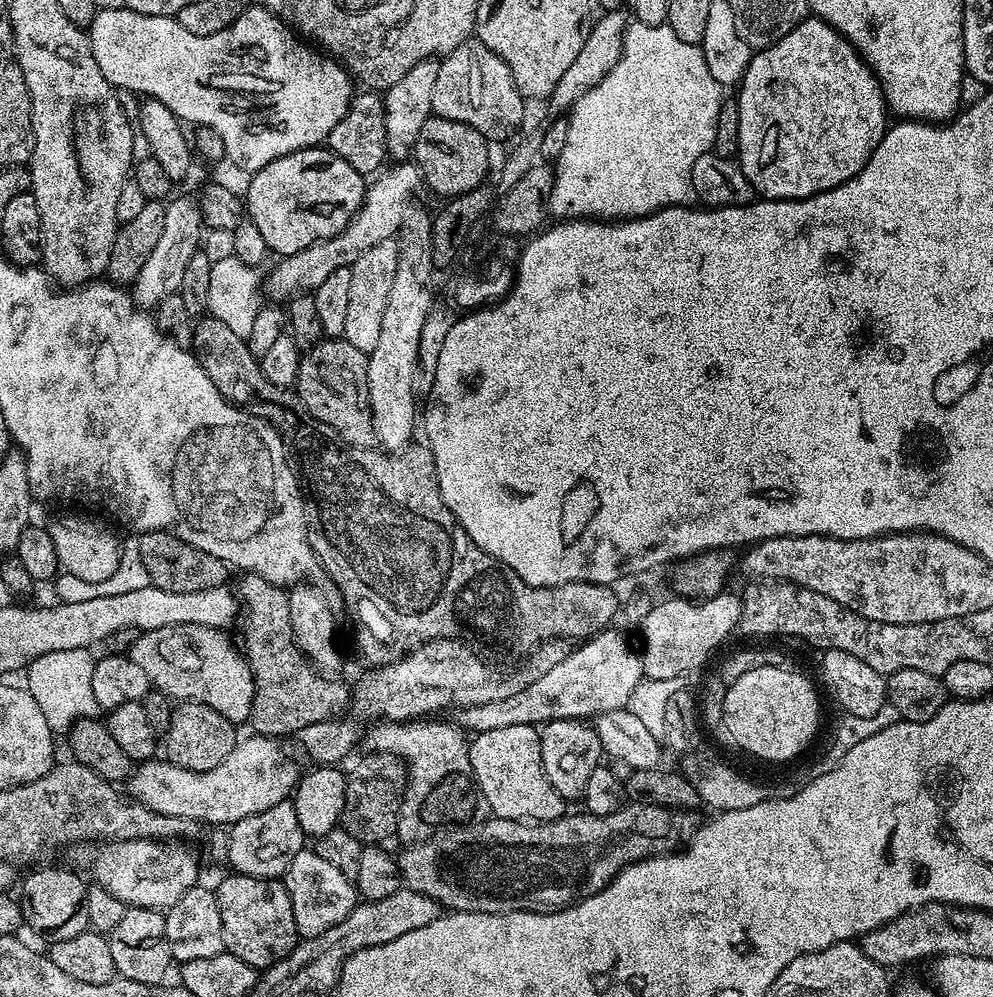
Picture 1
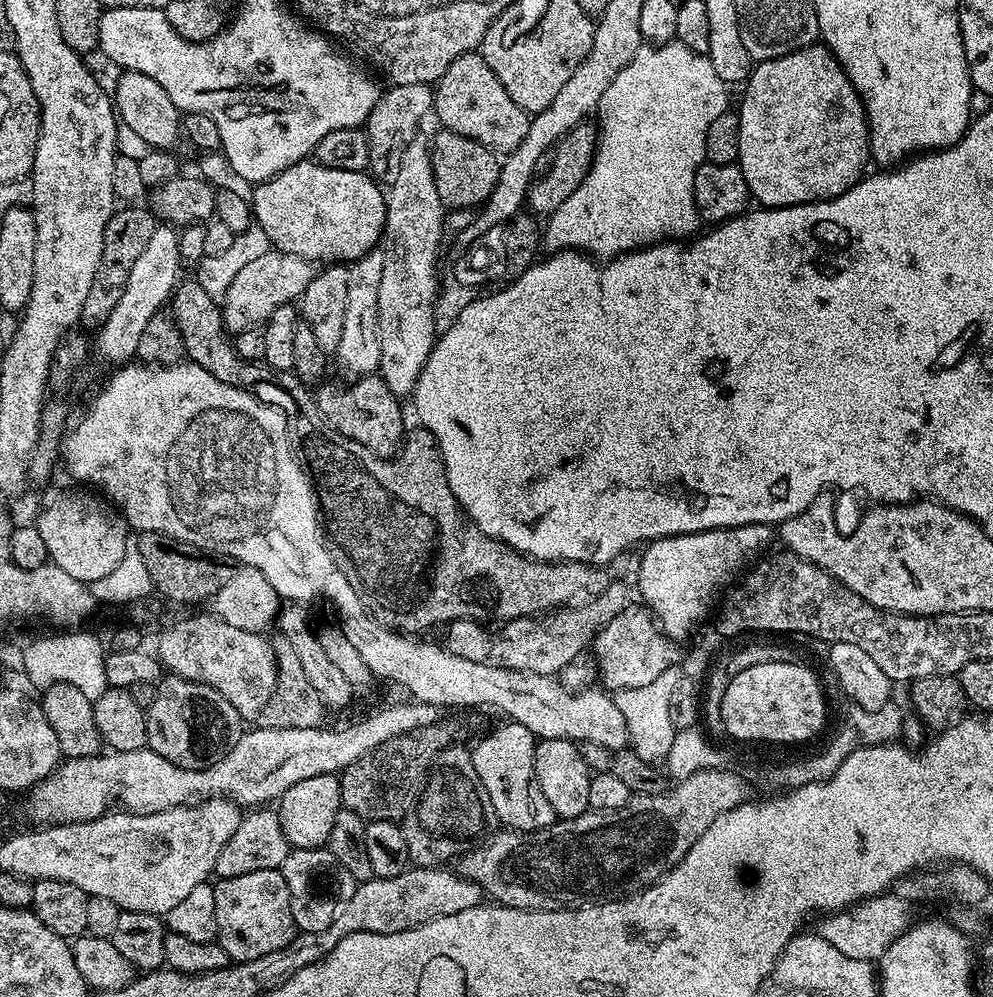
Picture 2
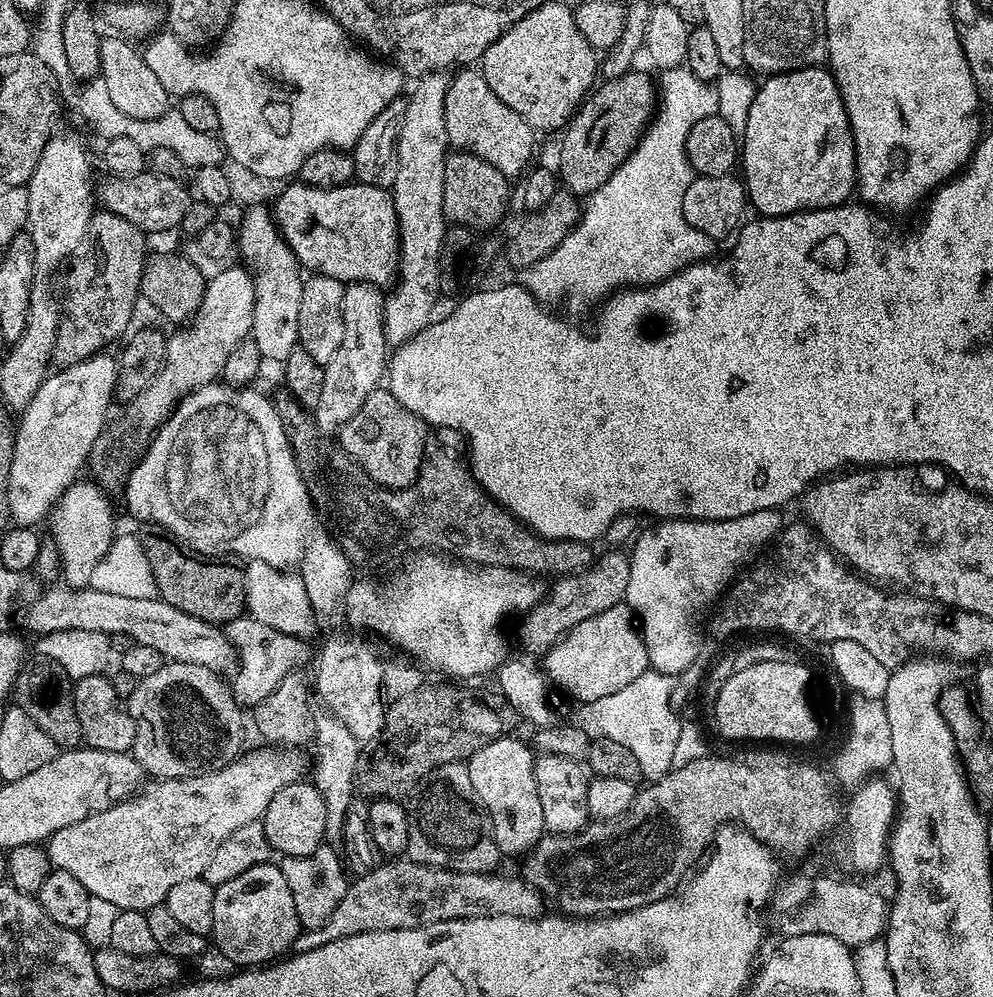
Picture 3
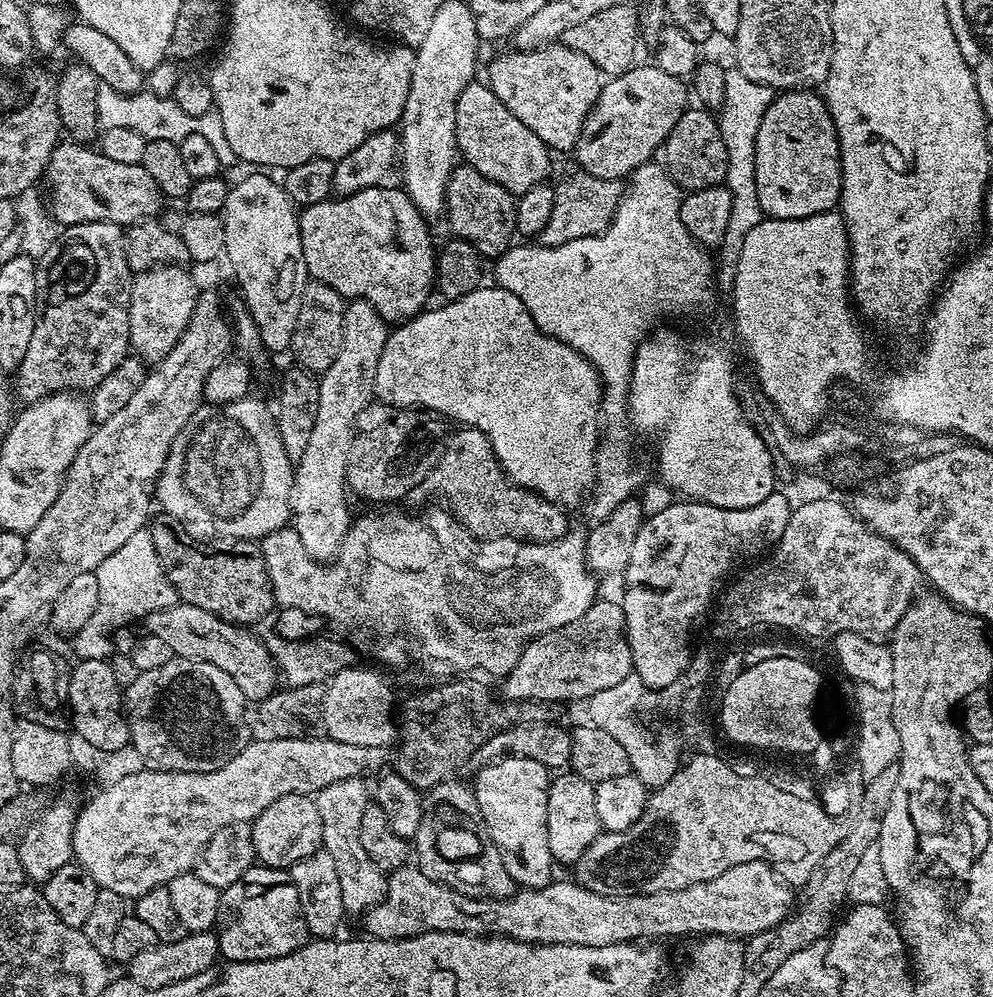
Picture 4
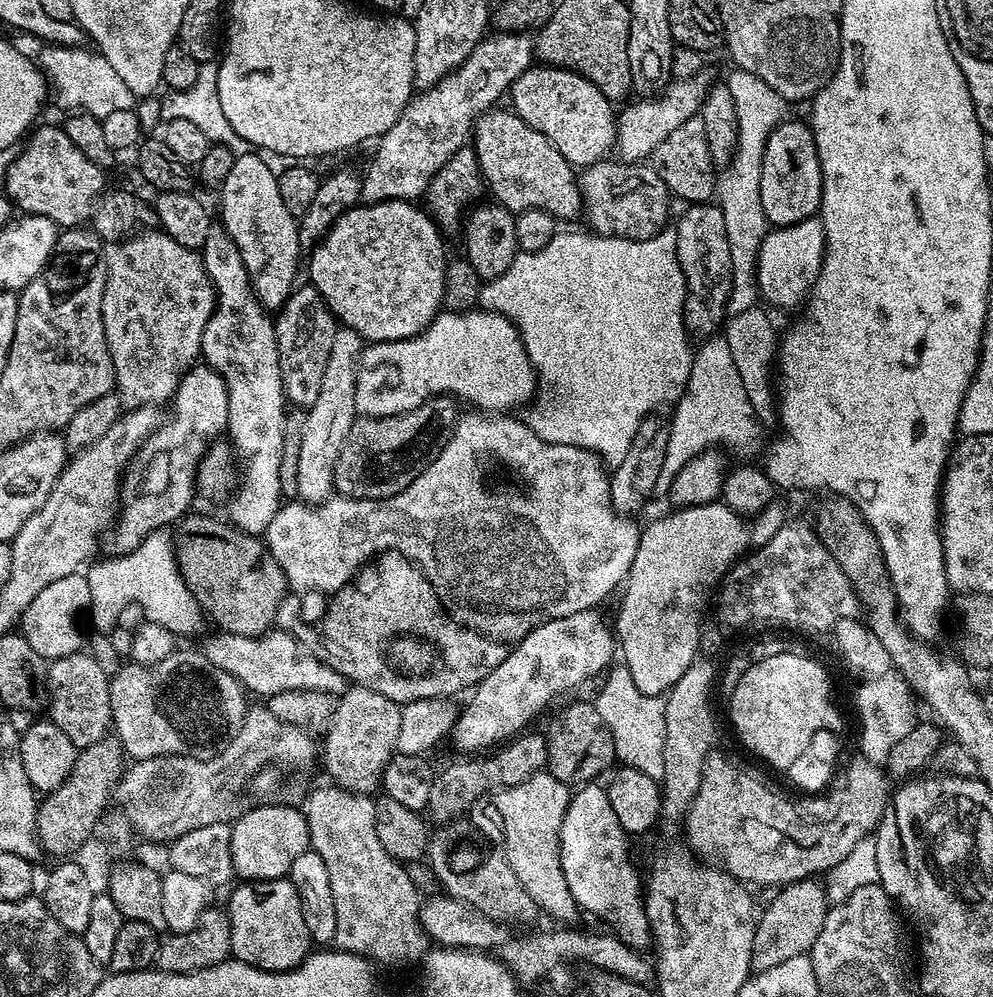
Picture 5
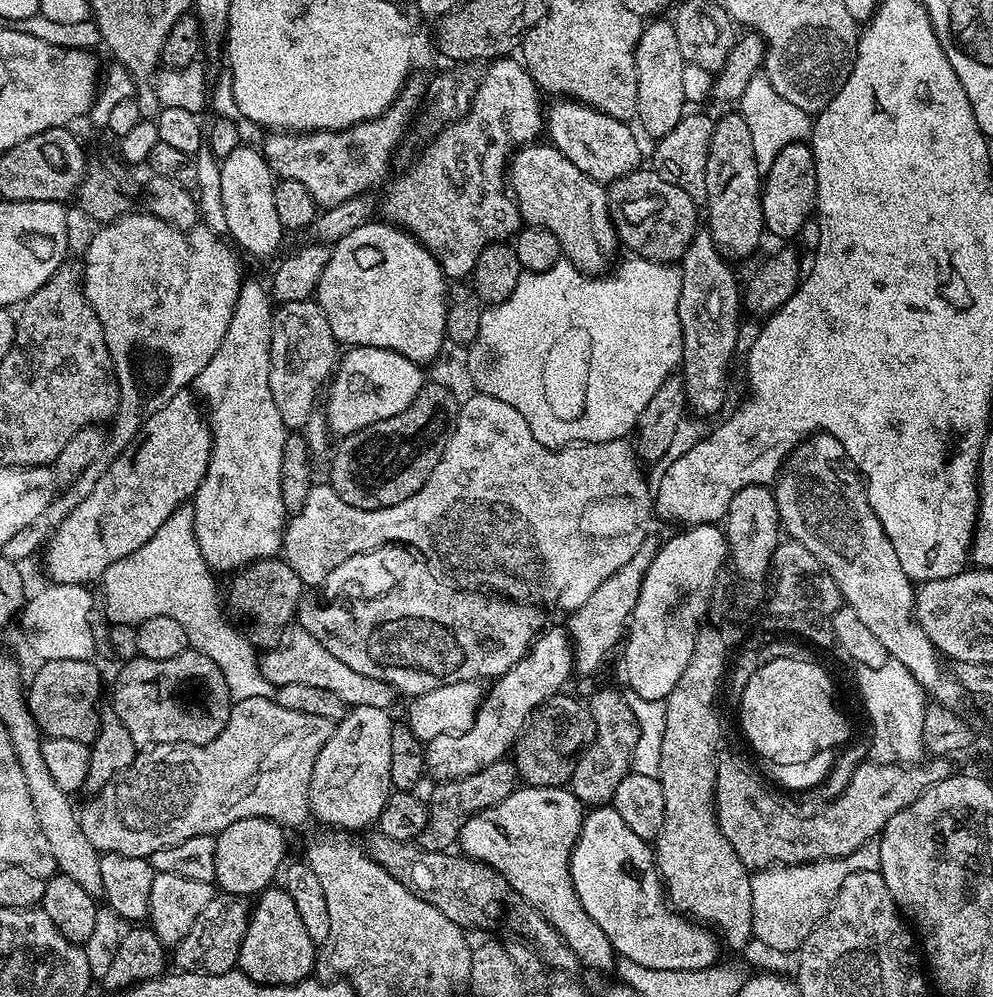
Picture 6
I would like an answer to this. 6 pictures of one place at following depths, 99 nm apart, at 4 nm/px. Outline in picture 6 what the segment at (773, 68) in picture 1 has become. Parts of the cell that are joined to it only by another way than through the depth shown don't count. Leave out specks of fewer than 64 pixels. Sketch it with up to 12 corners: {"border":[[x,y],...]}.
{"border":[[807,143],[782,147],[762,180],[764,227],[792,236],[813,215]]}

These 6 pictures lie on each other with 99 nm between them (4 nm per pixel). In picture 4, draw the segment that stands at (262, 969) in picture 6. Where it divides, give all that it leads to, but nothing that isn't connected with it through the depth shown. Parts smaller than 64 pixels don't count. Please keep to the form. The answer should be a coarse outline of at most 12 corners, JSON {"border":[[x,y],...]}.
{"border":[[253,866],[218,902],[225,961],[294,954],[310,937],[282,868]]}

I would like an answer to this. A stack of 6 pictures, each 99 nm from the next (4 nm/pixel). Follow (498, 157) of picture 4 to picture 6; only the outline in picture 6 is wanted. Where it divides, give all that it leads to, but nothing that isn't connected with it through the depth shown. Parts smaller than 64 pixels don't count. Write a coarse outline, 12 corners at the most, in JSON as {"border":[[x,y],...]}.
{"border":[[551,143],[511,153],[521,221],[563,259],[607,273],[618,237],[605,185]]}

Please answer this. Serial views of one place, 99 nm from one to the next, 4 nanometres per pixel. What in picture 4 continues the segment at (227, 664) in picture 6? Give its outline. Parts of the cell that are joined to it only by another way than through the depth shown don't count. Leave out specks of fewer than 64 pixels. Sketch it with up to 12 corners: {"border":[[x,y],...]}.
{"border":[[147,527],[95,571],[98,606],[72,638],[80,660],[113,655],[131,616],[173,608]]}

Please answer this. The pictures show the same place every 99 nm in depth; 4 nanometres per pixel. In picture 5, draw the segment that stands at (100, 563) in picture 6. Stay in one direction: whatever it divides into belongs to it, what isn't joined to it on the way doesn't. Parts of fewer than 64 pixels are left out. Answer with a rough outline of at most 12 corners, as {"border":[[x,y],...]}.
{"border":[[184,373],[122,477],[113,553],[189,515],[226,382]]}

